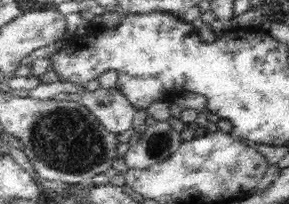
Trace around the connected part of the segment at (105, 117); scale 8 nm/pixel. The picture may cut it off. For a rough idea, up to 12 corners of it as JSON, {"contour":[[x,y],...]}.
{"contour":[[117,87],[85,90],[79,102],[107,131],[133,127],[137,109]]}

